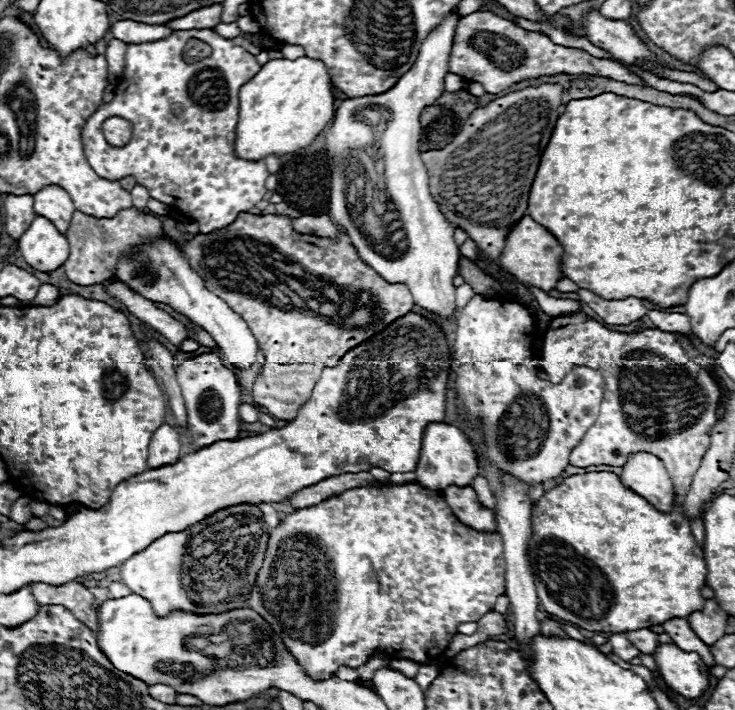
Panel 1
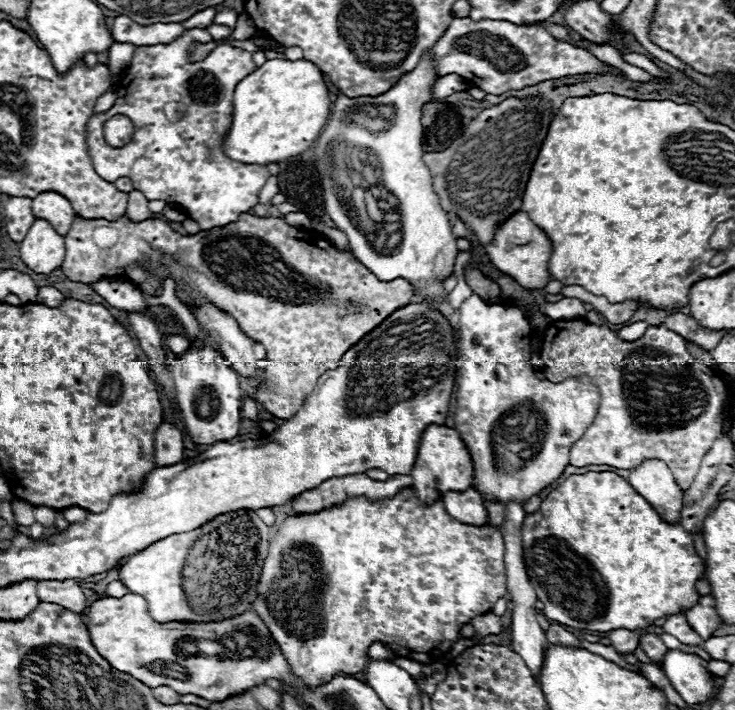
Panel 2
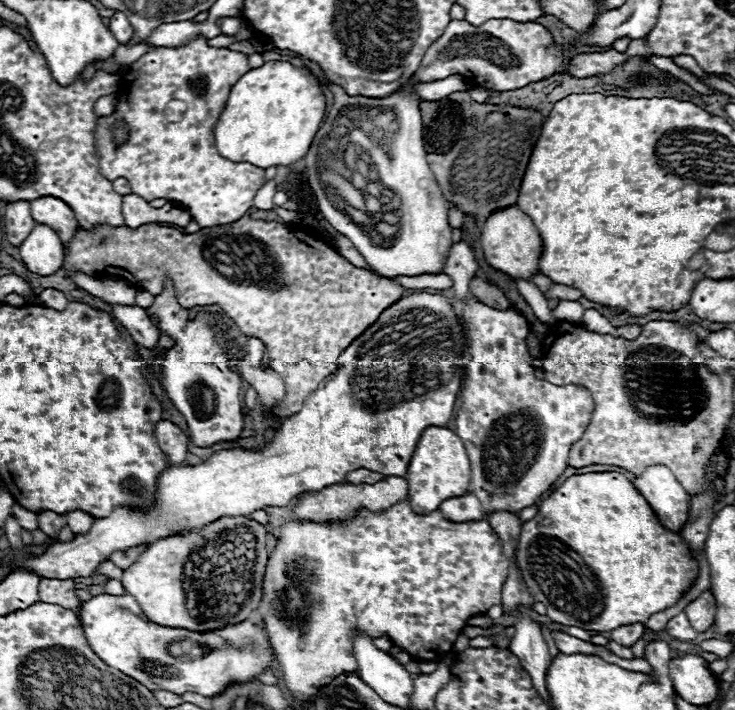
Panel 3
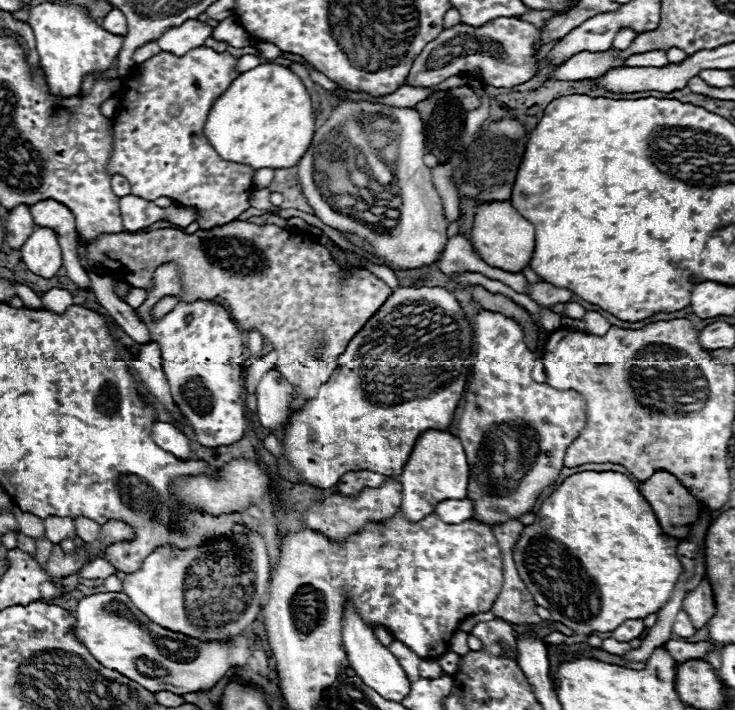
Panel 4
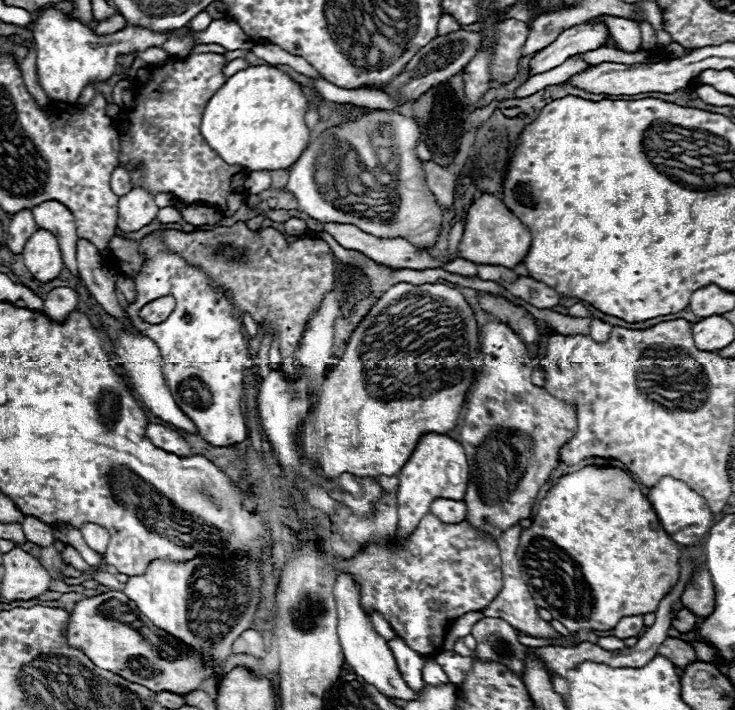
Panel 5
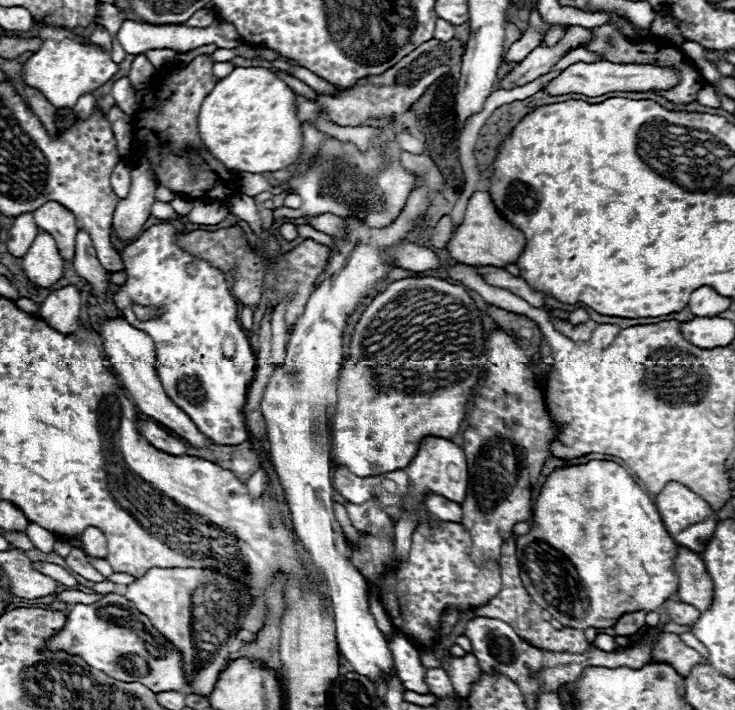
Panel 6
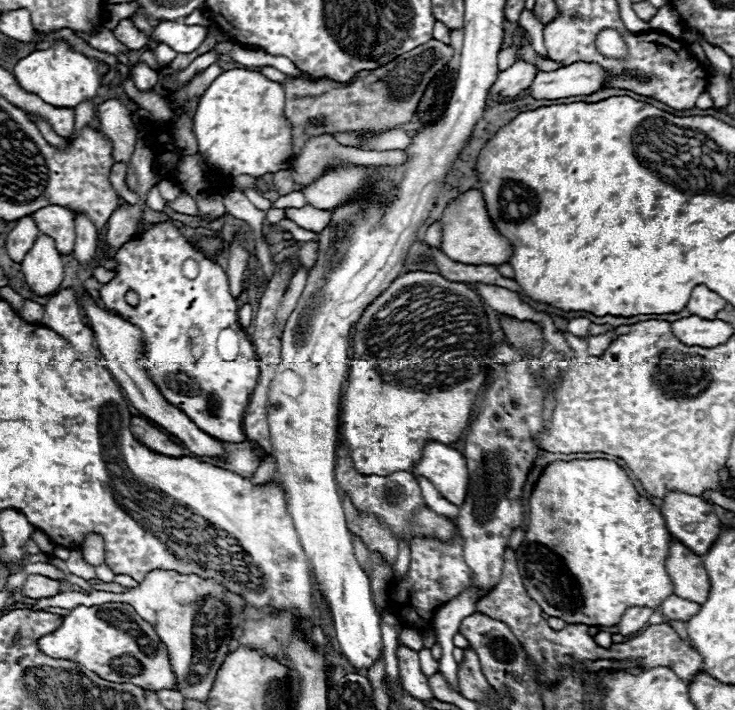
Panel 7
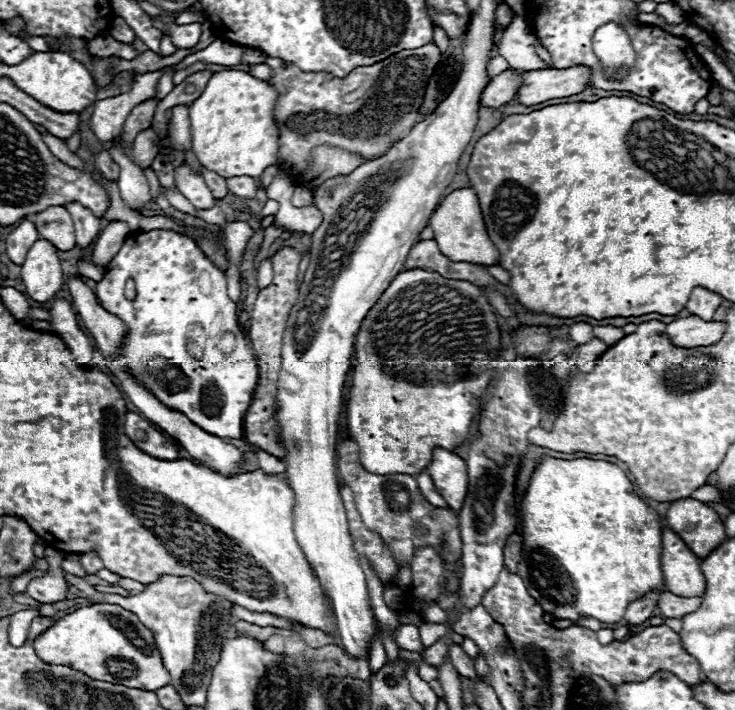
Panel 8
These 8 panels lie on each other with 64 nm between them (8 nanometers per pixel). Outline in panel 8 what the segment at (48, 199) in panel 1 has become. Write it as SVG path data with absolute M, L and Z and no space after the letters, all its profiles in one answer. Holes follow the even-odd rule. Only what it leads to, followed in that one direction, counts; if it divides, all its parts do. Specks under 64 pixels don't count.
M50 206L44 212L32 214L30 220L36 224L38 234L48 240L58 250L72 250L74 242L74 226L66 208Z

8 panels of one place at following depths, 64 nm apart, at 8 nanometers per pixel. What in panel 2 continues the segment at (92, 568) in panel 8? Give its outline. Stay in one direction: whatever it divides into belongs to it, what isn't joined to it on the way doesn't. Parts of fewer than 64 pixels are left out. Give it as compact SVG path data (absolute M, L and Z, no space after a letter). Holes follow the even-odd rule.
M72 506L72 508L66 508L66 510L62 510L62 516L70 522L70 524L74 524L74 522L84 522L86 520L86 510L82 510L82 508L78 508L78 506Z

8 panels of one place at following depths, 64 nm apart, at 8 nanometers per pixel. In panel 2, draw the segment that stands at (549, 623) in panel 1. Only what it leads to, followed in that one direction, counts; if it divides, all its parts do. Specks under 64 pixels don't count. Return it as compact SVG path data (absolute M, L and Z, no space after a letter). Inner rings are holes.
M550 624L548 632L546 632L546 638L548 638L550 644L560 644L560 646L578 646L578 648L582 648L580 640L578 640L574 634L570 634L568 630L564 630L564 626L560 626L560 624Z

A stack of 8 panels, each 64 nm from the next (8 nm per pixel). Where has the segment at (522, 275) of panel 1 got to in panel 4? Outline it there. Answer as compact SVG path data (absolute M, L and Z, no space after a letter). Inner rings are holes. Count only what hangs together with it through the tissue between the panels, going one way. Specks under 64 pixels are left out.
M486 202L486 206L478 206L476 210L474 226L470 232L470 246L488 266L520 272L524 266L528 266L534 252L534 226L508 202Z

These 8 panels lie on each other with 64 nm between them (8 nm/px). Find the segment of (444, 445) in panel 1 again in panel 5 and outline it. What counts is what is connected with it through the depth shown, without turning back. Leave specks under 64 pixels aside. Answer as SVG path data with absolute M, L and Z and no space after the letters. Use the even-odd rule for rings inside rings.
M424 434L410 460L400 470L400 490L398 490L398 538L406 540L422 516L430 510L434 498L462 500L468 486L468 462L464 448L446 434Z

